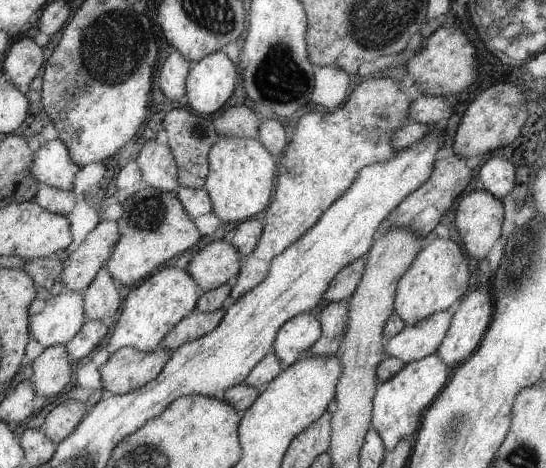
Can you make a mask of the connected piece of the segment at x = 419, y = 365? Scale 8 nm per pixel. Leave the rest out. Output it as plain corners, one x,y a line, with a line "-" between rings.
437,354
411,361
404,369
390,378
387,382
379,383
377,394
374,397
373,428
379,433
384,447
391,452
399,441
411,440
411,436
418,432
421,416
433,400
445,388
449,380
449,368

